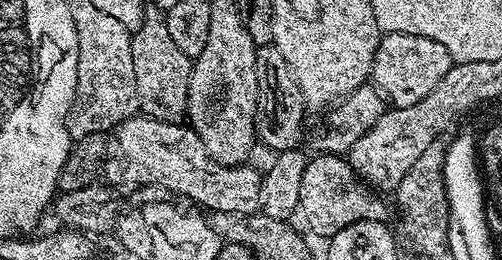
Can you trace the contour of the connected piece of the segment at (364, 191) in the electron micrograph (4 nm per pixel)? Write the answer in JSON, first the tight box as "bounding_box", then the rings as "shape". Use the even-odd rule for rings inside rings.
{"bounding_box":[299,152,388,239],"shape":[[[321,152],[315,156],[311,156],[304,165],[299,187],[299,210],[316,234],[324,237],[323,239],[330,239],[338,231],[356,222],[385,222],[388,219],[388,209],[380,197],[382,195],[357,176],[347,158]]]}

